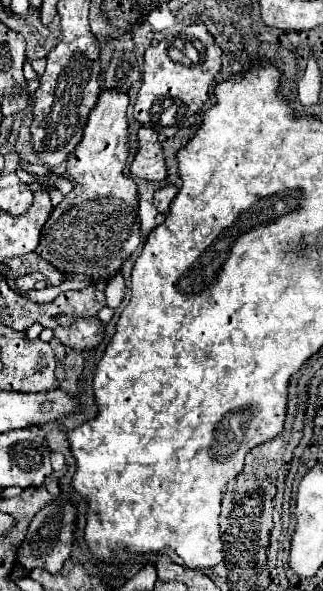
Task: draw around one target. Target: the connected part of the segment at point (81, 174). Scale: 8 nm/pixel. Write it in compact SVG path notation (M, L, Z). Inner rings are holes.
M103 90L89 114L85 132L71 158L65 176L73 182L73 190L53 208L41 230L39 256L55 266L65 278L75 276L73 270L91 270L85 278L97 286L105 286L123 262L139 246L139 210L137 184L123 176L127 160L127 106L129 96L119 90Z

